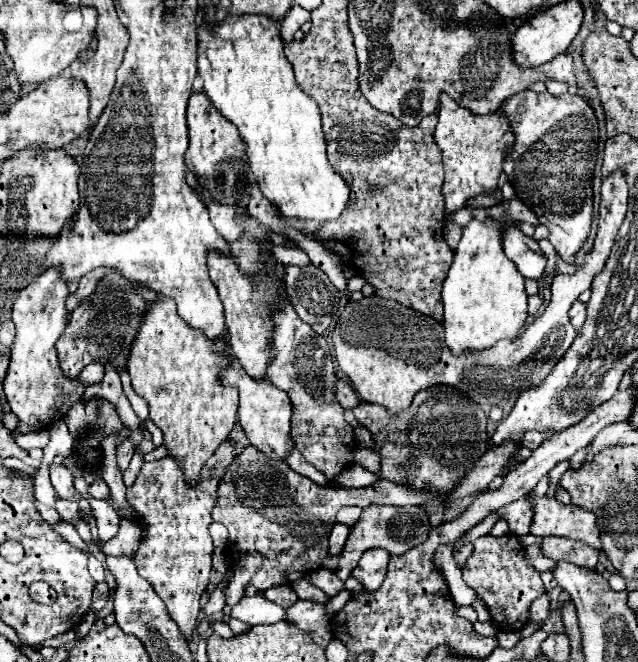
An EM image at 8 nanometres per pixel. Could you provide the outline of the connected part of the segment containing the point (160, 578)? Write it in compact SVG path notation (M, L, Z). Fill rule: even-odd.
M232 440L224 442L220 450L206 462L200 482L190 488L184 482L184 472L176 460L166 456L158 462L146 462L132 488L128 488L128 504L138 514L142 526L142 540L134 556L138 574L146 578L154 592L164 600L168 614L178 624L182 636L190 644L200 614L200 596L206 592L212 572L212 538L208 526L212 524L212 508L216 504L216 490L222 474L234 460Z

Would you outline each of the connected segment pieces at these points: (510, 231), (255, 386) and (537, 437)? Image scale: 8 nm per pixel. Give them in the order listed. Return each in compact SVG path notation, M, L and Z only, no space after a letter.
M504 224L504 238L502 238L502 248L506 256L516 264L522 276L540 280L544 274L546 266L546 256L542 254L538 242L530 236L520 234L520 228L514 224Z
M230 364L220 372L220 382L226 386L232 386L240 392L240 404L238 404L238 420L240 426L244 428L250 444L264 452L270 460L284 460L286 454L294 448L294 442L290 438L290 414L292 414L292 404L286 392L280 388L272 386L266 378L252 378L244 372L242 366Z
M526 432L526 436L522 438L522 446L536 450L544 440L548 440L554 432Z

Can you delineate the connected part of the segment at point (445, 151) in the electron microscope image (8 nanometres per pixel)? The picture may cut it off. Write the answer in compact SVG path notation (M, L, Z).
M442 94L434 142L442 150L442 164L444 164L442 194L446 200L446 212L454 212L458 208L464 208L466 200L496 190L498 178L502 174L504 154L514 142L514 134L508 126L508 120L498 112L486 116L474 116L472 112L456 104L448 94Z

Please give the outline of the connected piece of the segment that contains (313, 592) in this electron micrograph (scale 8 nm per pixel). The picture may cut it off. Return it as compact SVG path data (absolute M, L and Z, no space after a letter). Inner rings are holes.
M306 578L296 580L296 584L292 584L292 588L298 594L298 598L302 598L302 600L312 600L312 602L318 602L318 604L324 604L324 602L330 600L330 596L324 594L320 588L306 586Z

